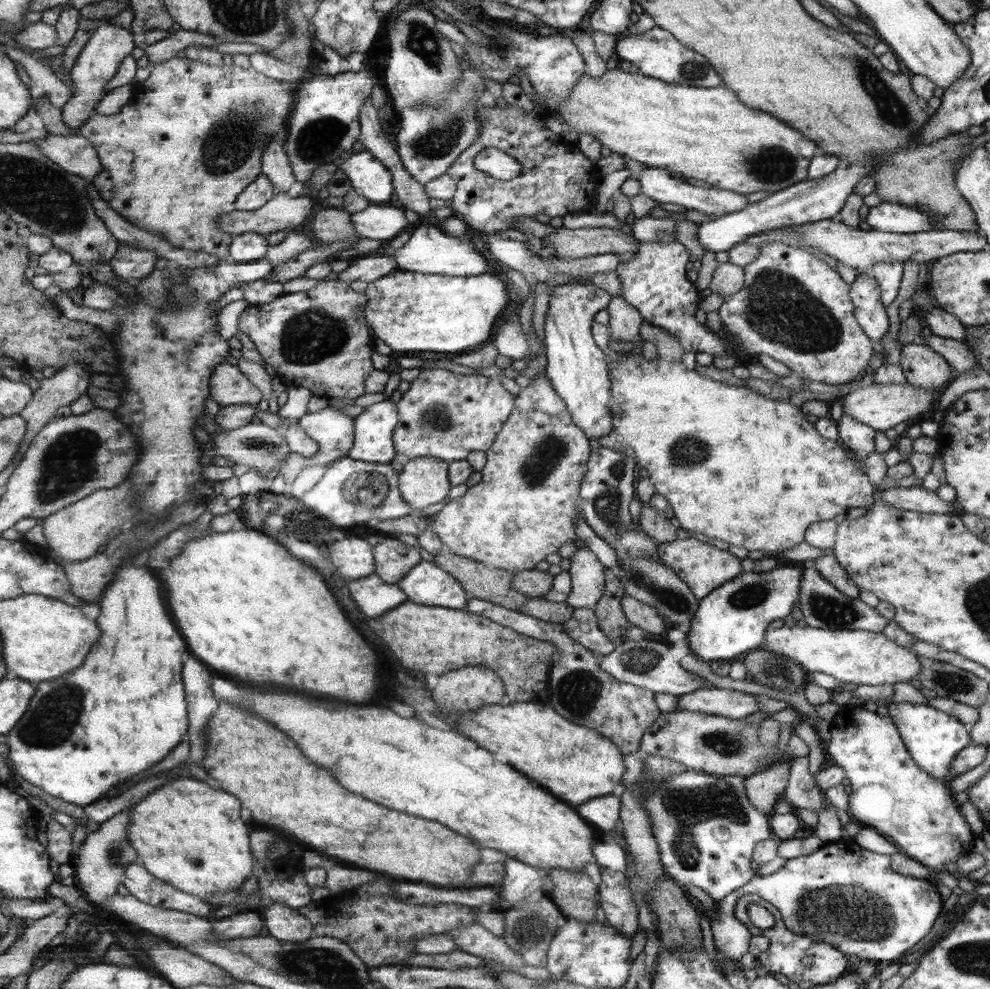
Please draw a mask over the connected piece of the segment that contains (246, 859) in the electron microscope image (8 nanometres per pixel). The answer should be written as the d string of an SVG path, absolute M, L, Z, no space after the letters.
M183 775L160 785L142 798L142 802L129 807L128 812L130 844L137 849L138 862L145 865L155 877L184 892L206 900L212 893L242 886L255 872L252 846L248 846L248 828L240 820L240 802L236 796L224 790L214 790L200 779Z

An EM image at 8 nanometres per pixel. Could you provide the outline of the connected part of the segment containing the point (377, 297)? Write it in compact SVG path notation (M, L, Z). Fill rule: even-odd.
M396 268L388 276L382 276L382 278L374 280L374 282L368 283L366 288L368 302L366 302L366 308L364 308L364 318L366 322L372 325L374 334L392 348L392 352L402 352L402 354L408 354L408 352L462 352L462 350L468 350L472 346L480 346L482 342L486 342L490 338L490 330L494 328L496 320L502 316L504 308L508 306L508 290L506 290L506 285L508 284L500 276L496 276L492 272L476 276L450 276L446 274L408 272Z

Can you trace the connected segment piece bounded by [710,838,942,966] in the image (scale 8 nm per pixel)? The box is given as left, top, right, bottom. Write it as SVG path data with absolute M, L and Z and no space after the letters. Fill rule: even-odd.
M841 838L839 842L822 844L818 851L809 855L786 859L775 873L763 877L754 876L744 887L734 890L725 899L716 901L716 914L711 918L710 925L720 959L723 957L738 962L748 953L748 938L744 938L744 934L734 934L734 920L738 920L734 915L734 906L738 898L746 894L756 894L773 904L791 932L830 944L846 956L856 955L860 959L877 962L879 966L896 962L900 954L930 934L942 910L942 900L934 884L926 882L926 879L899 873L893 867L891 856L870 852L870 849L858 846L851 839Z

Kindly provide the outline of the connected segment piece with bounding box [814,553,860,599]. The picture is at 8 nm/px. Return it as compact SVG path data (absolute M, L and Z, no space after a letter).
M824 554L820 558L815 559L814 568L820 573L832 586L840 590L842 595L850 599L858 599L860 593L860 586L857 585L845 568L838 564L834 555Z

